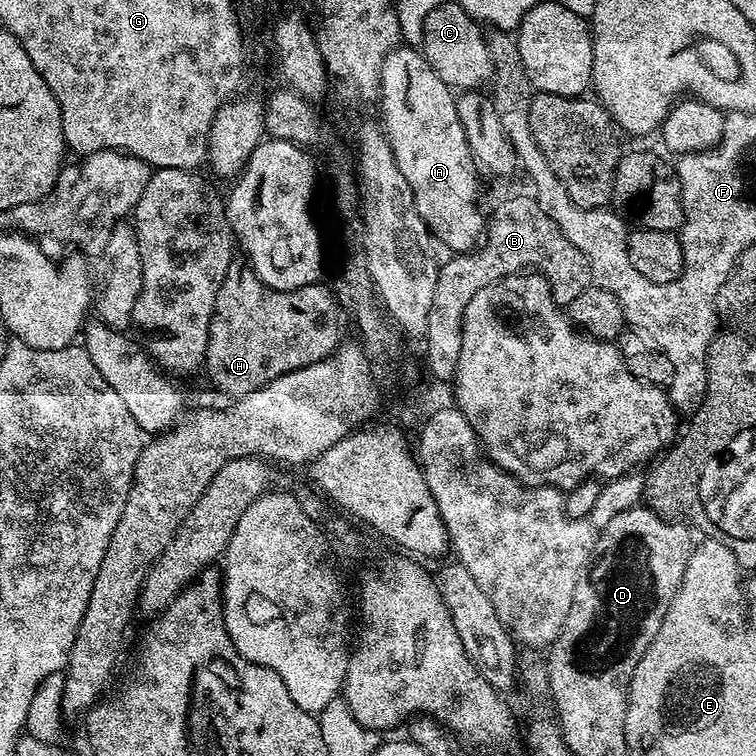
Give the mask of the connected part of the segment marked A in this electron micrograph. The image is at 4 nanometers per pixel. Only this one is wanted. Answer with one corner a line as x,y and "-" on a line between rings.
397,46
390,54
386,54
380,67
378,96
381,99
380,116
384,119
382,129
388,138
398,170
413,191
418,214
425,220
430,232
441,239
453,254
472,251
481,243
486,231
486,212
480,209
481,173
476,159
472,157
466,130
458,118
453,89
442,82
434,70
430,70
430,62
426,62
423,52
412,46

